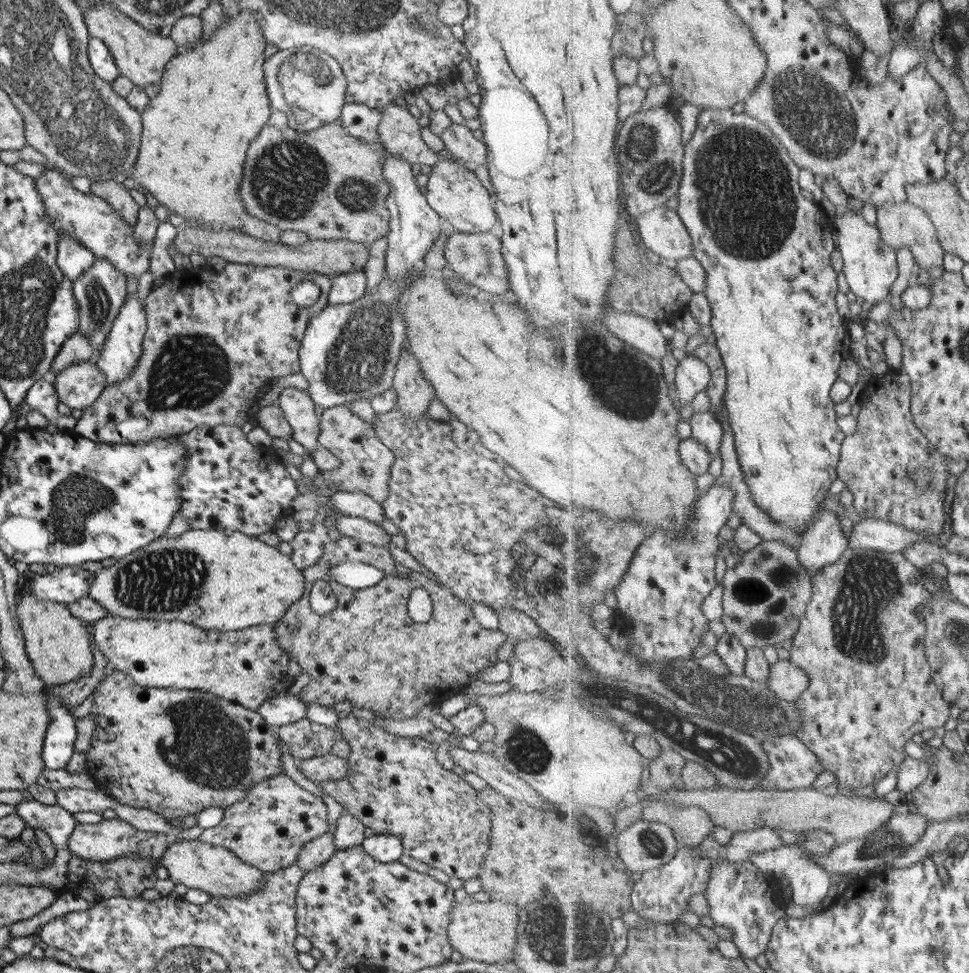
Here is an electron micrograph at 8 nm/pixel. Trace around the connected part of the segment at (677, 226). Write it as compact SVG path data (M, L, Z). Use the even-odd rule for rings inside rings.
M659 206L639 216L636 224L641 241L662 258L679 261L694 256L692 236L678 211Z

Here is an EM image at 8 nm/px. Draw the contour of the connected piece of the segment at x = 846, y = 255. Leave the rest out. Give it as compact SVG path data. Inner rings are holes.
M838 210L833 216L834 236L843 260L843 273L846 276L852 296L860 296L865 302L879 304L889 298L895 280L899 278L897 249L890 247L881 236L880 230L867 224L859 210Z

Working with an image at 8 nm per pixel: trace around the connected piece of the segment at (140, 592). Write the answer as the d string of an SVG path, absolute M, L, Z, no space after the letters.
M187 530L177 537L159 537L153 542L122 556L120 559L116 559L113 565L98 570L94 574L93 582L89 585L86 594L87 597L92 598L104 608L106 615L117 615L128 619L182 620L187 624L192 624L202 629L238 631L242 628L260 624L276 624L283 616L285 609L301 596L303 585L302 571L295 568L295 565L290 561L290 557L281 554L276 547L271 547L259 541L257 537L245 536L245 534L233 530Z

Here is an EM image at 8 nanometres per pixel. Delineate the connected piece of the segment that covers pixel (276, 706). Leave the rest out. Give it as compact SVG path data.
M283 694L264 700L258 707L257 712L261 718L274 727L286 725L293 721L305 719L307 703L293 695Z

